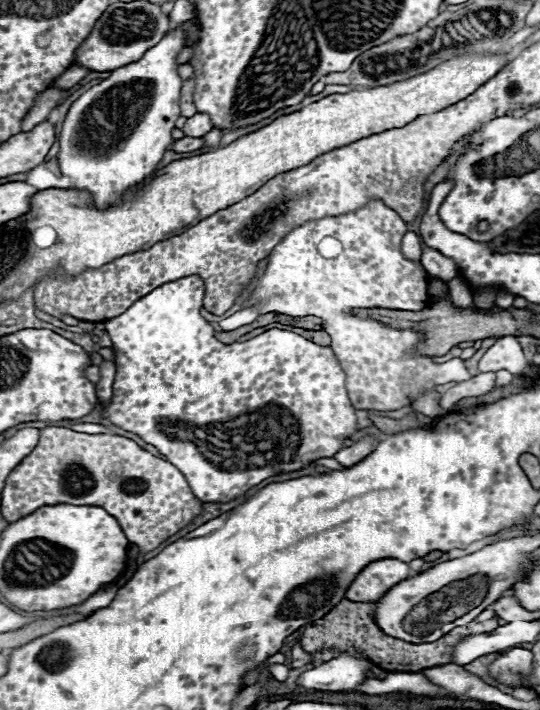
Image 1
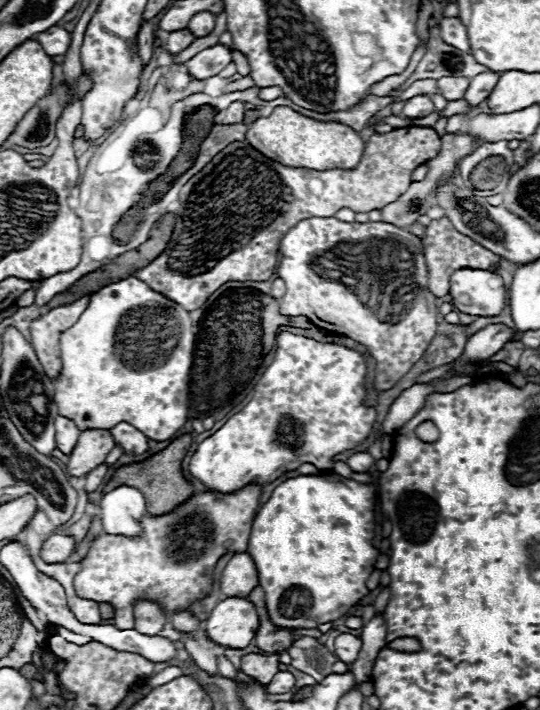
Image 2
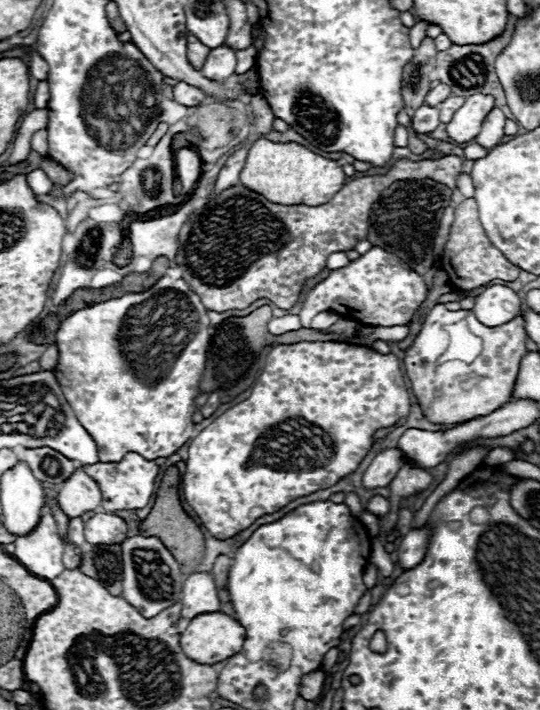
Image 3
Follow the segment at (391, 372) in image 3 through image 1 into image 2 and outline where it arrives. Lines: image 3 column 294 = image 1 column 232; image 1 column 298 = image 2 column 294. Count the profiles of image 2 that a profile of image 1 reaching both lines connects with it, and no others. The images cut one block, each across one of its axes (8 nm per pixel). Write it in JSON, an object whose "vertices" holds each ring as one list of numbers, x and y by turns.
{"vertices":[[282,332,276,342,274,362,256,384,254,398,216,434,198,444,190,460,190,474,210,490,236,492,248,484,266,486,284,472,296,470,302,462,310,462,322,472,332,470,336,454,354,448,372,432,376,410,364,406,364,376,366,364,362,354,338,344,322,344,312,338]]}

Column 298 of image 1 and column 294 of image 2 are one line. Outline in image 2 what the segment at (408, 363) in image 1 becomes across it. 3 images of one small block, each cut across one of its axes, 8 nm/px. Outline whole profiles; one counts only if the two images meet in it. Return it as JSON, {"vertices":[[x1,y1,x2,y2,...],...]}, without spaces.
{"vertices":[[330,216,330,218,306,218,306,220,300,220,294,228,290,228,286,232,286,236,280,240,280,254,282,254,282,258,280,258,280,264,278,264,278,276,286,282,286,294,278,300,280,312,284,316,306,316,318,328,324,328,324,330,330,330,330,332,340,332,340,334,364,344,368,354,376,360,376,376,374,376,374,388,376,390,384,392,384,390,392,388,412,368,412,364,422,358,430,340,436,336,438,308,436,308,436,302,434,302,436,296,432,296,426,288,428,268,426,268,426,260,424,260,424,252,422,252,422,242,420,242,418,236,406,232,404,228,398,228,398,226,392,226,392,224,386,224,386,222,364,222,364,224,342,222,334,216]]}

